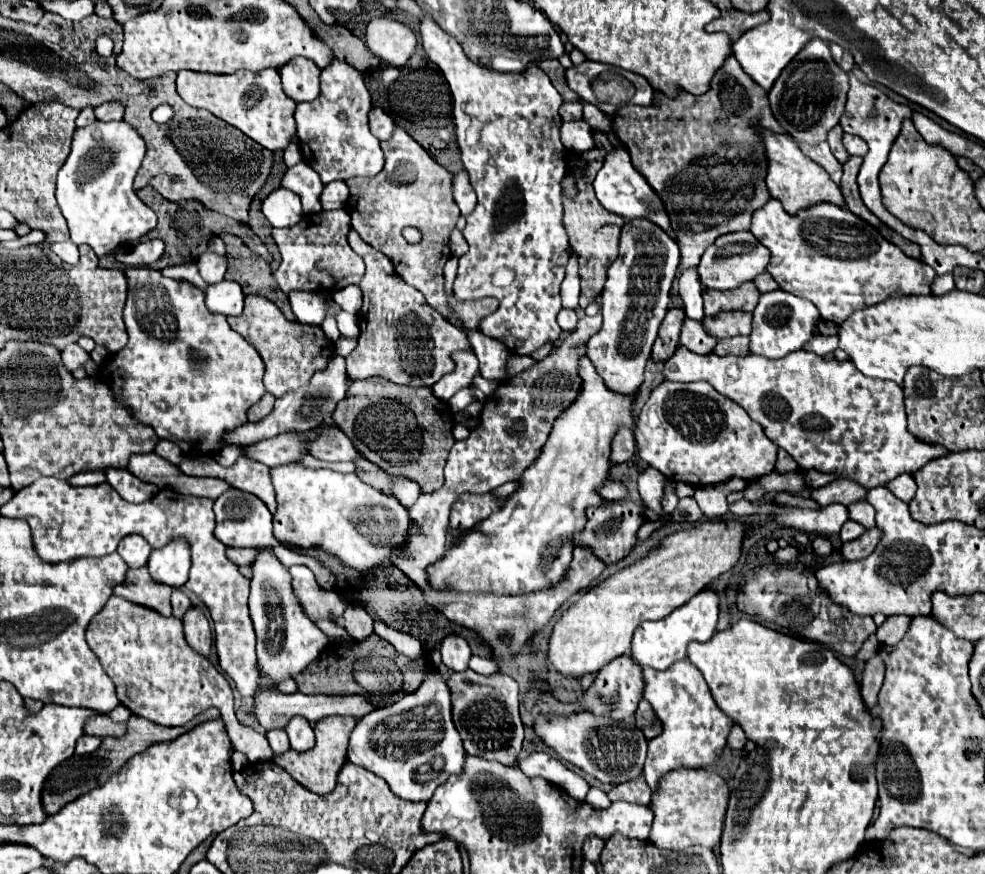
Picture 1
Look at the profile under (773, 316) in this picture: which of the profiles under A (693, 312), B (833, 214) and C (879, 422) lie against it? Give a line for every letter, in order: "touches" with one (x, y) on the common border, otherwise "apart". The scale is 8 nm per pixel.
A: apart
B: touches (804, 298)
C: touches (774, 358)

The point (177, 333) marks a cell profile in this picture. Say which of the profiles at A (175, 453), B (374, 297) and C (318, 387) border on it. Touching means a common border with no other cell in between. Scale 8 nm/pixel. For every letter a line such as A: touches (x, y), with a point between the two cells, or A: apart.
A: touches (176, 444)
B: apart
C: touches (228, 431)

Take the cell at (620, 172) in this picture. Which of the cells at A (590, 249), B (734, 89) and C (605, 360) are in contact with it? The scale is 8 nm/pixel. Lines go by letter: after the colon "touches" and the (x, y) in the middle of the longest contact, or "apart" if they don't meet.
A: touches (594, 189)
B: touches (650, 186)
C: touches (651, 221)

